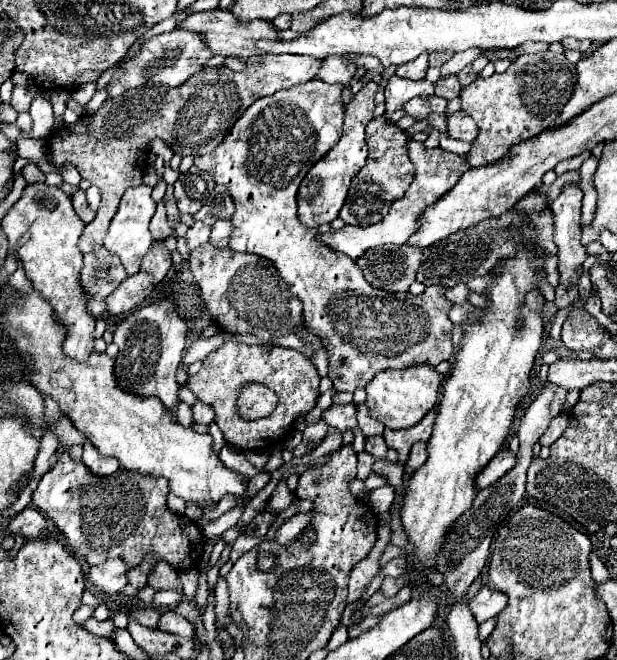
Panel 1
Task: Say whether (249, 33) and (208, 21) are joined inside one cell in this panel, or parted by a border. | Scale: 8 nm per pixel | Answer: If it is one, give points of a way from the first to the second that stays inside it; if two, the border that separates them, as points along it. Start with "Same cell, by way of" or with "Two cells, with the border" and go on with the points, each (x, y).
Same cell, by way of (227, 28)

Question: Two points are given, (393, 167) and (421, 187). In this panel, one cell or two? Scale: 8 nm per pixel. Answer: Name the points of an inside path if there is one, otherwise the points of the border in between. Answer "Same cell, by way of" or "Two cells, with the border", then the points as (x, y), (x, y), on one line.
Two cells, with the border (388, 212), (393, 203), (404, 197), (406, 190), (408, 190), (416, 177), (416, 169), (413, 167), (413, 162), (409, 157), (409, 143), (411, 139)

